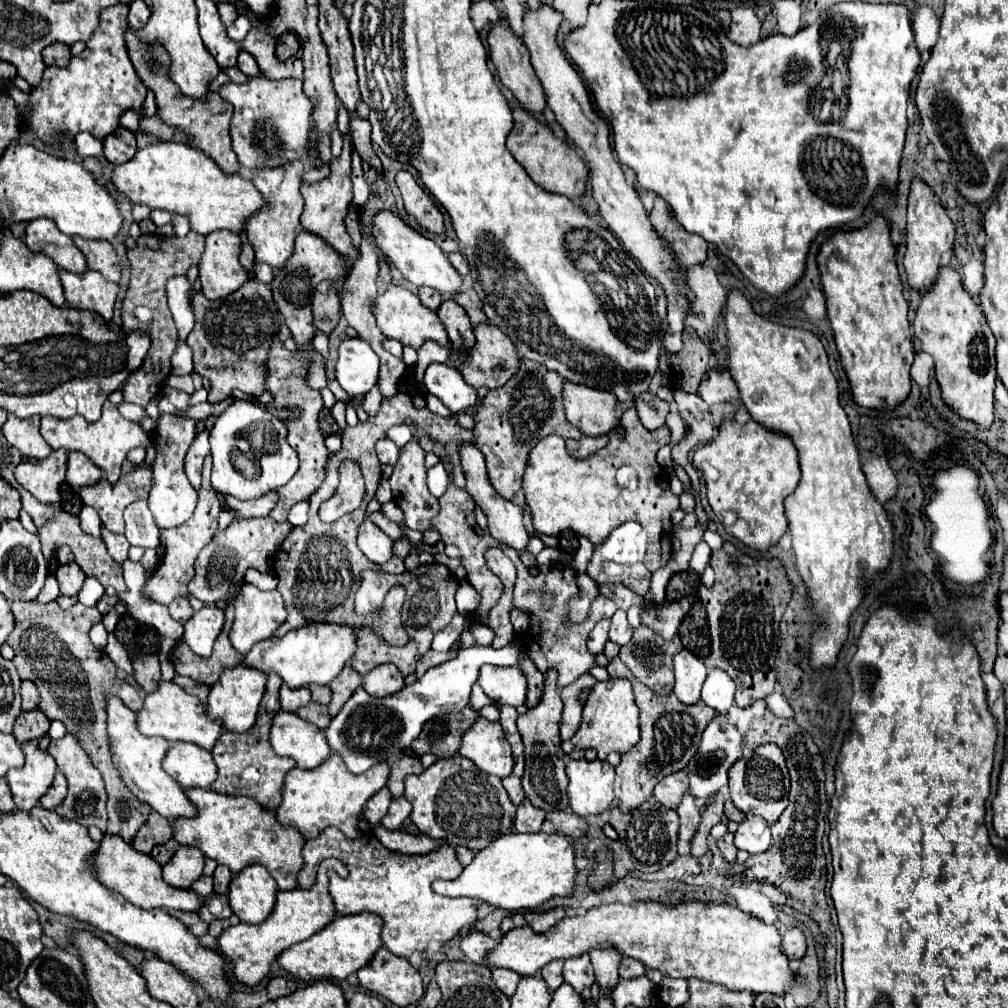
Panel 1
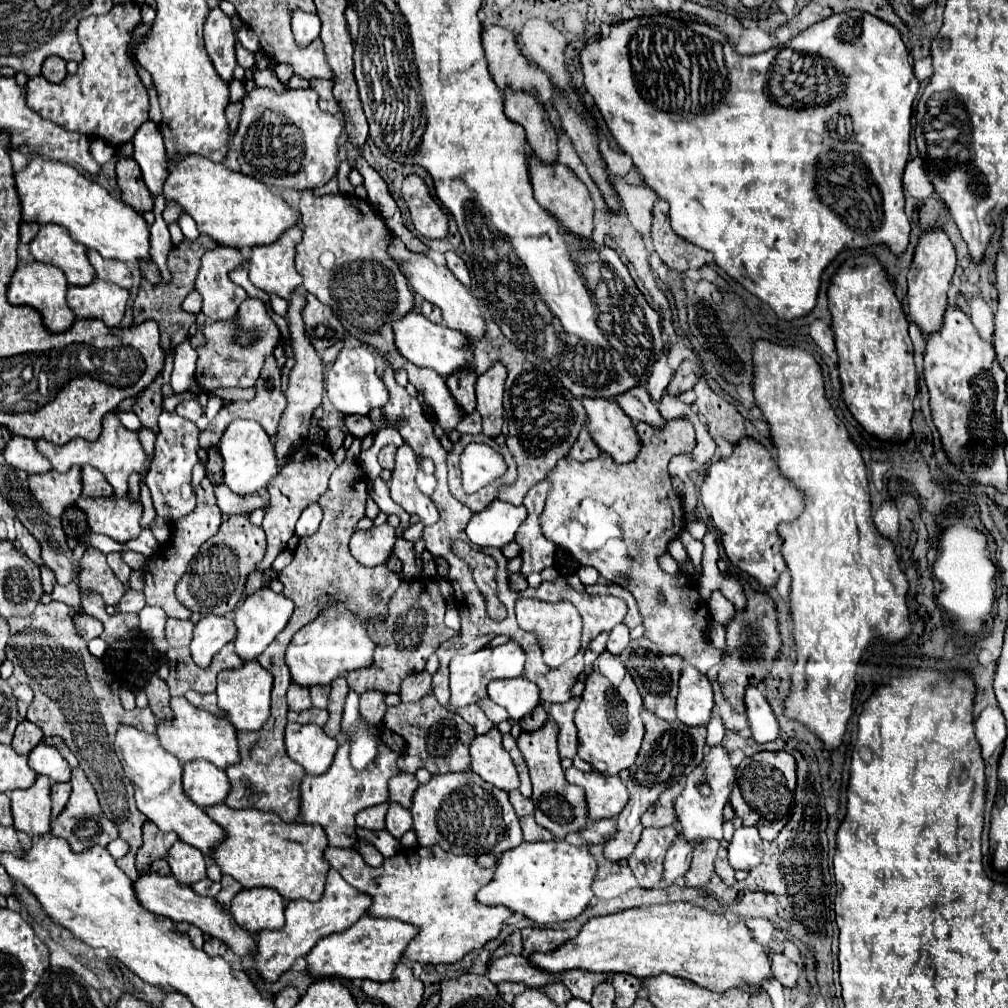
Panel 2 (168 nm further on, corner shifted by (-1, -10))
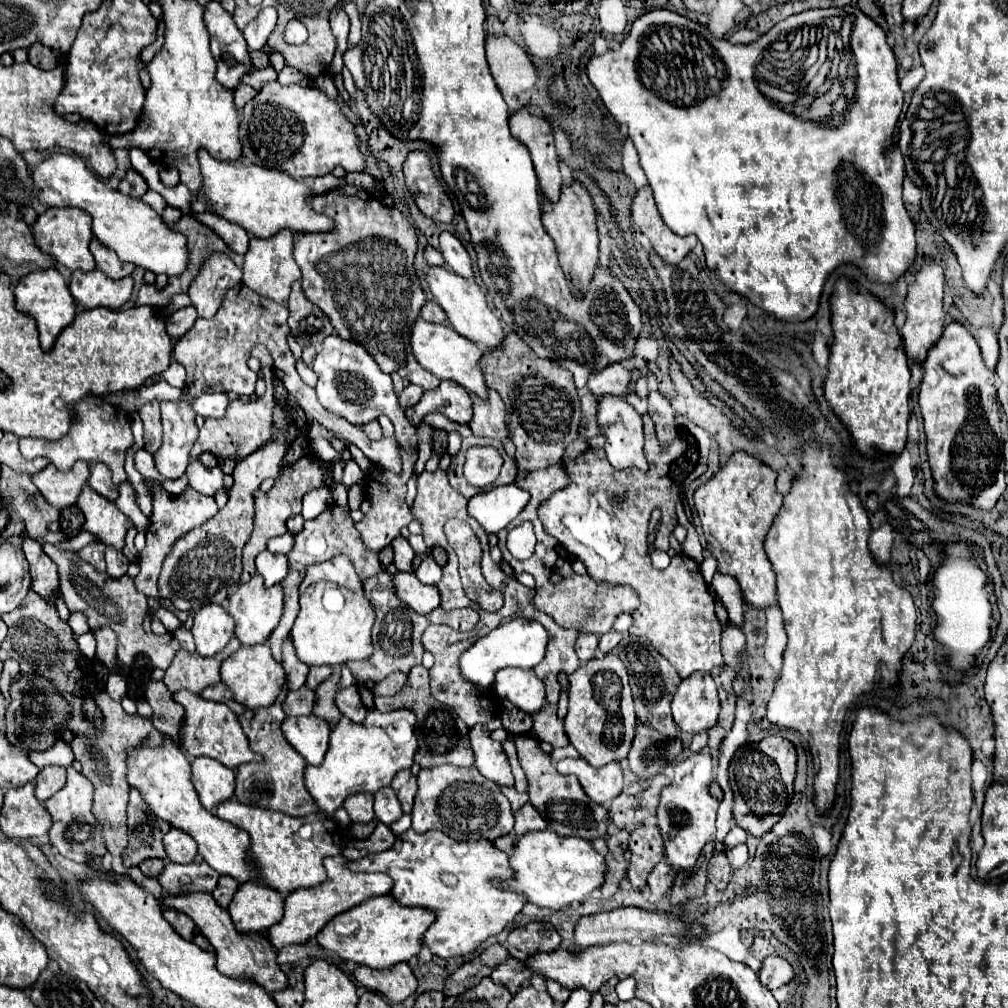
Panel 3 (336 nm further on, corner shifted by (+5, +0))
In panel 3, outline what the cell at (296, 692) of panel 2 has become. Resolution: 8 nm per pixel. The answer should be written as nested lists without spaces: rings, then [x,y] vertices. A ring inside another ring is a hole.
[[[287,638],[283,644],[283,668],[289,678],[289,690],[299,690],[305,684],[309,666],[295,656],[295,646],[291,644],[291,638]]]

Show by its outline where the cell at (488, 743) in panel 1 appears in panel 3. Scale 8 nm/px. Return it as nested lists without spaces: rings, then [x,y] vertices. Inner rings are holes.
[[[493,718],[489,724],[477,724],[469,730],[471,748],[475,752],[475,764],[477,770],[495,784],[513,786],[513,774],[503,746],[491,738],[491,732],[495,728],[501,728],[499,718]]]

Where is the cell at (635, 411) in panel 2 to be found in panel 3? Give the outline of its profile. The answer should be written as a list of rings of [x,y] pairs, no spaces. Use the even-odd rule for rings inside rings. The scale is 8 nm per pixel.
[[[609,364],[603,372],[593,372],[587,380],[587,386],[593,394],[613,394],[613,396],[631,396],[633,388],[629,388],[631,372],[621,364]]]

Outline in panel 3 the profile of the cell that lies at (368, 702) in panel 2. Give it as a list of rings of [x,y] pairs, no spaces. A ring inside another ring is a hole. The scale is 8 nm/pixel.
[[[339,686],[339,692],[335,696],[335,704],[341,710],[341,714],[347,716],[349,720],[353,720],[353,722],[363,722],[365,720],[367,708],[363,706],[359,690],[355,686],[351,686],[351,688]]]

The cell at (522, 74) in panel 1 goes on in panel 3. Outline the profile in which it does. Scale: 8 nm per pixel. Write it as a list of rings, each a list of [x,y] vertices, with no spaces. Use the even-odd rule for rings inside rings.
[[[519,110],[509,118],[511,134],[523,142],[531,154],[535,164],[535,172],[539,178],[541,196],[549,202],[559,200],[563,182],[559,172],[559,156],[555,152],[555,140],[551,124],[545,118],[531,116],[527,110]]]

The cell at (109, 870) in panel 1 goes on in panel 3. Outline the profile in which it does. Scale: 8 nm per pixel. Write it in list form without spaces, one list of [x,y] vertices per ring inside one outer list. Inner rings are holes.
[[[195,892],[185,896],[167,896],[161,900],[163,908],[177,908],[179,912],[193,918],[201,934],[211,942],[217,956],[217,968],[221,974],[237,978],[237,980],[251,980],[255,984],[261,984],[269,994],[287,988],[287,974],[277,964],[277,950],[273,958],[273,944],[263,934],[239,934],[231,922],[231,916],[225,908],[221,908],[211,894]]]

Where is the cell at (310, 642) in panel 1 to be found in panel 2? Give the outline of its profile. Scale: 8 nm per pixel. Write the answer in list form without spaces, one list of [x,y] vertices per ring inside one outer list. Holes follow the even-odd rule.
[[[329,606],[317,620],[303,626],[287,646],[285,662],[291,672],[291,682],[297,686],[327,686],[341,674],[369,666],[373,662],[375,644],[367,636],[363,622],[355,618],[345,606]]]

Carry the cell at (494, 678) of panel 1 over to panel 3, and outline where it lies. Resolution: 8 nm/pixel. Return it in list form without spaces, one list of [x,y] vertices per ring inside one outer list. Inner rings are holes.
[[[503,668],[495,676],[495,692],[499,698],[513,702],[527,714],[539,712],[545,702],[545,686],[533,670]]]

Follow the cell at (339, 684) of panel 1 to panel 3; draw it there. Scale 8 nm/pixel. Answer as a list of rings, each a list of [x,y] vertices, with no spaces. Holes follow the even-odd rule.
[[[335,670],[317,690],[315,690],[315,706],[313,706],[313,714],[325,718],[331,726],[335,726],[341,718],[341,712],[335,704],[335,694],[337,694],[337,686],[339,686],[339,670]]]

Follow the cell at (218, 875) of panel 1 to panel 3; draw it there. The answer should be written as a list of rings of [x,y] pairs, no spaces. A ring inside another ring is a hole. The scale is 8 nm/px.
[[[221,876],[217,888],[213,890],[215,902],[219,902],[221,908],[227,908],[229,902],[233,900],[233,894],[237,892],[237,888],[239,888],[239,882],[237,882],[235,878],[231,878],[231,876]]]

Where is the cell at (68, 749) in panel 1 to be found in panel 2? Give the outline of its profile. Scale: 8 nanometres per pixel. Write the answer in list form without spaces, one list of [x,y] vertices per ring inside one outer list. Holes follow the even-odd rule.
[[[75,766],[71,770],[71,786],[73,786],[73,792],[71,792],[71,798],[65,806],[65,810],[55,818],[55,822],[51,824],[51,832],[55,836],[61,836],[65,840],[69,840],[71,848],[75,852],[83,852],[95,844],[99,846],[107,846],[111,840],[115,840],[119,836],[117,828],[113,826],[113,822],[109,818],[105,818],[101,806],[99,806],[99,800],[97,800],[97,794],[95,794],[95,788],[91,786],[91,782],[87,780],[85,772],[81,770],[81,766]]]

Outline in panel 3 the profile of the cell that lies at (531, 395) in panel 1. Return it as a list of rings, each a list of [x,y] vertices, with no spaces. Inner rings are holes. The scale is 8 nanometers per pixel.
[[[509,334],[503,346],[487,350],[481,370],[489,388],[497,390],[509,412],[509,434],[517,446],[517,466],[521,470],[541,470],[561,462],[561,456],[577,436],[581,404],[571,372],[555,360],[539,358],[517,334]]]

